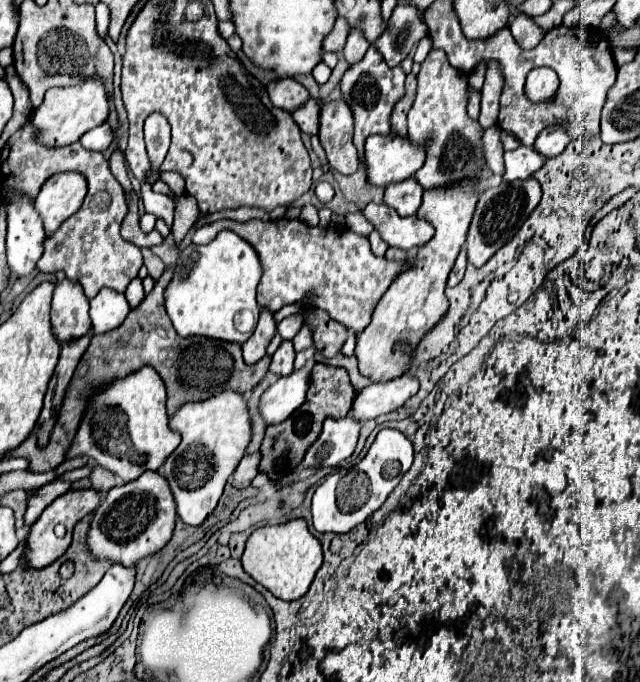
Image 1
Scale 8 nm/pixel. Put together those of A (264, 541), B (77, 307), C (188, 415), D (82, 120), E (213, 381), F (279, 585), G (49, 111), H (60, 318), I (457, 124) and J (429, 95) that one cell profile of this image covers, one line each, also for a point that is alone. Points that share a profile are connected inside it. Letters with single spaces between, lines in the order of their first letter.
A F
B H
C
D G
E
I J

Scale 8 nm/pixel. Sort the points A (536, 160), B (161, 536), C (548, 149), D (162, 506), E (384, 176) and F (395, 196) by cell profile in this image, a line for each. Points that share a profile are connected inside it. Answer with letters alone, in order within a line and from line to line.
A
B D
C
E
F

